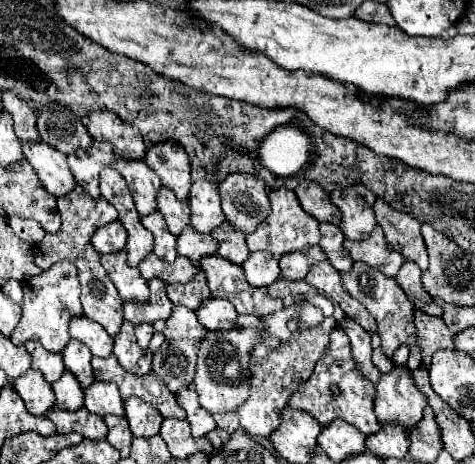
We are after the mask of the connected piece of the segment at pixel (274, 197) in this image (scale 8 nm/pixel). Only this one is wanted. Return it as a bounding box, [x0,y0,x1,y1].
[247,187,321,259]

